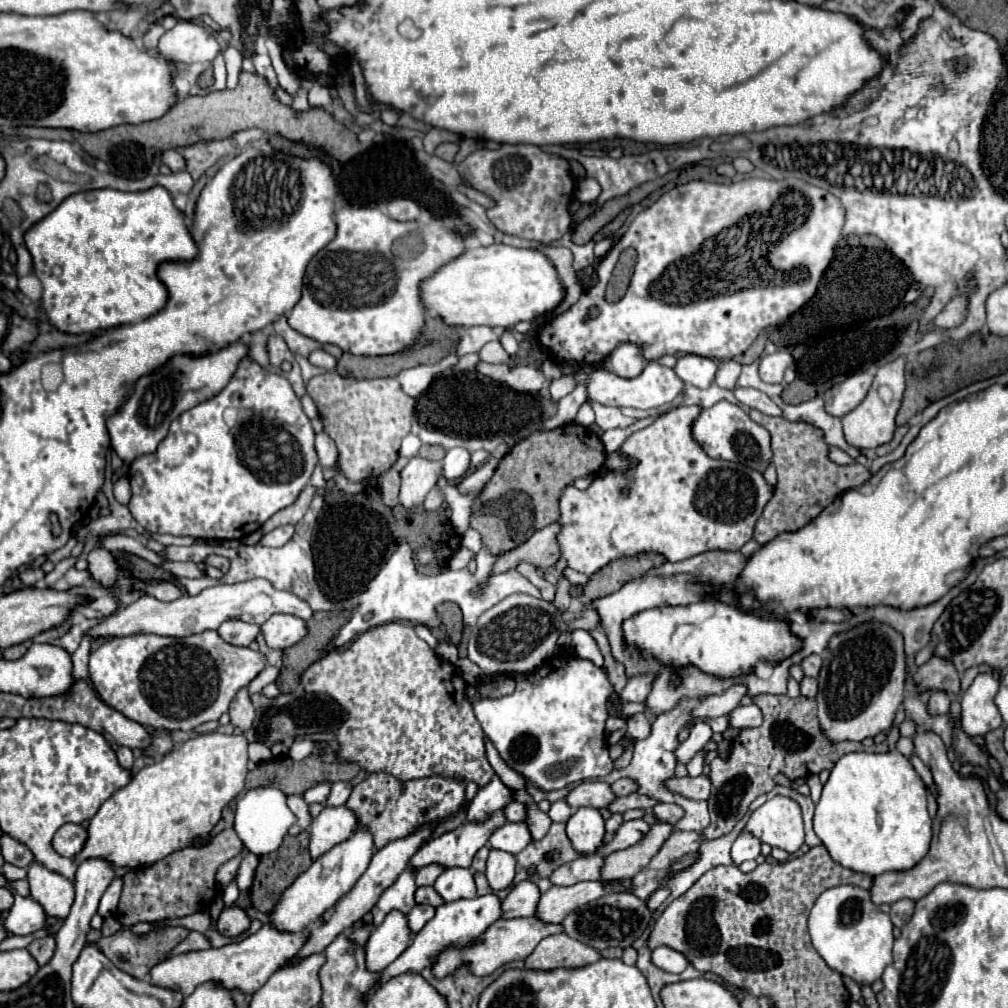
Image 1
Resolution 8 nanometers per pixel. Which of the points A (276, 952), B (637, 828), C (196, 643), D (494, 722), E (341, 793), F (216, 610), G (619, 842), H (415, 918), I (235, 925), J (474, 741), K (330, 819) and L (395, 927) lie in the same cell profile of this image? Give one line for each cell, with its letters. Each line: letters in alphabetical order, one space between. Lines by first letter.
A
B G
C
D
E
F
H
I
J
K
L

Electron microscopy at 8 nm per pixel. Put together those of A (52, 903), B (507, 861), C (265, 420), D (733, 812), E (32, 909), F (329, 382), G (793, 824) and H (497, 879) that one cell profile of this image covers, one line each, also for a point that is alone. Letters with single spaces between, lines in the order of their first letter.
A
B H
C
D
E
F
G

